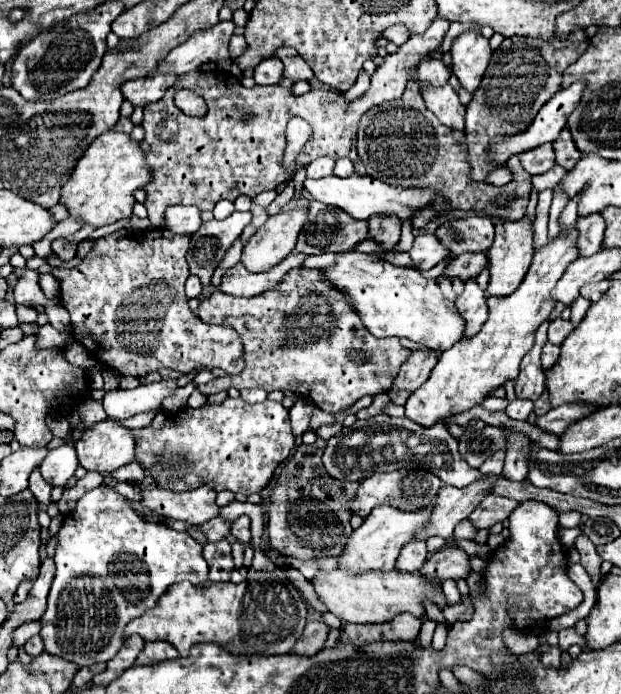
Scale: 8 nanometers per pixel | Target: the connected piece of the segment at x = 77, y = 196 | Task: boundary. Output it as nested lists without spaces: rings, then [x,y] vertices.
[[[113,132],[101,134],[91,142],[85,154],[79,158],[71,178],[61,188],[59,204],[67,208],[69,216],[79,218],[83,224],[91,224],[95,228],[113,224],[121,218],[129,218],[133,214],[133,190],[145,186],[151,180],[151,170],[147,170],[141,146],[129,138],[129,134]]]

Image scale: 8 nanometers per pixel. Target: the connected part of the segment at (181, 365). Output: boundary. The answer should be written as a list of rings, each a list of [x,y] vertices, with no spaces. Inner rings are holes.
[[[167,228],[129,236],[113,232],[99,238],[79,266],[53,268],[51,274],[61,284],[61,306],[71,316],[75,340],[89,350],[91,336],[101,348],[91,354],[123,376],[145,376],[159,368],[187,374],[197,366],[239,374],[245,368],[239,334],[229,326],[201,322],[187,306],[187,246],[187,234],[177,236]],[[157,282],[163,286],[149,286]]]

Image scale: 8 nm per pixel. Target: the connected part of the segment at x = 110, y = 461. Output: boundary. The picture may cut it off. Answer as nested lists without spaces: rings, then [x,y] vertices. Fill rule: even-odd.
[[[103,420],[89,426],[75,442],[79,464],[87,472],[111,474],[117,468],[131,464],[135,440],[131,430],[113,422]]]

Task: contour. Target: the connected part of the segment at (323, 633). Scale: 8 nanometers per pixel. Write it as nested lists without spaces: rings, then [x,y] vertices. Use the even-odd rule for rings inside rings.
[[[309,622],[301,634],[301,638],[295,642],[295,646],[291,648],[289,654],[297,654],[297,656],[315,656],[325,640],[327,640],[327,632],[329,626],[323,622]]]

